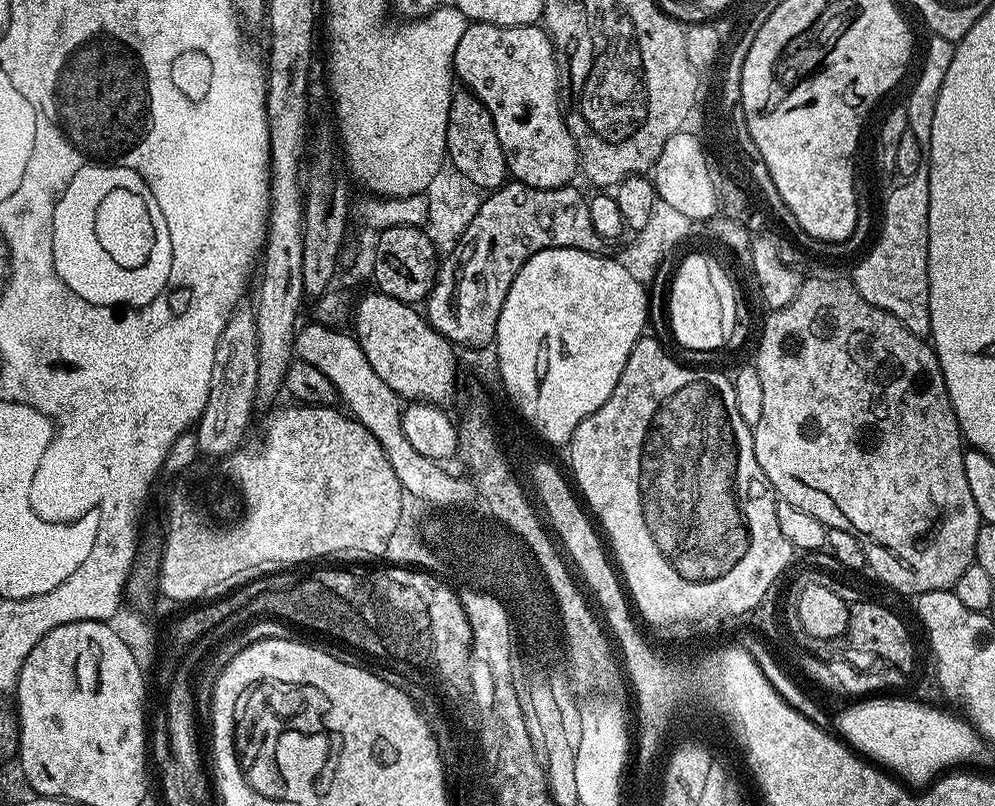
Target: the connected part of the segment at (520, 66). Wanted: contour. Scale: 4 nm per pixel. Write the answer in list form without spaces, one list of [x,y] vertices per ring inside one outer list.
[[[469,23],[468,29],[462,34],[462,42],[458,42],[458,50],[454,50],[452,66],[454,76],[457,81],[460,80],[465,89],[471,92],[484,104],[489,111],[490,118],[493,120],[494,130],[497,131],[498,141],[500,141],[502,150],[505,152],[505,162],[508,164],[508,171],[517,181],[520,181],[531,188],[562,188],[569,183],[568,180],[576,172],[576,160],[578,164],[578,148],[576,152],[576,140],[572,137],[570,129],[564,125],[564,120],[560,117],[560,100],[556,97],[556,56],[554,45],[550,39],[549,33],[540,26],[525,26],[522,28],[503,28],[497,24],[478,24]]]

